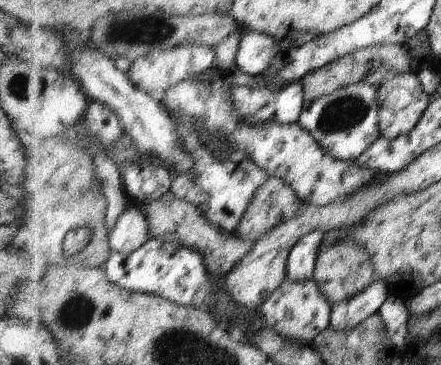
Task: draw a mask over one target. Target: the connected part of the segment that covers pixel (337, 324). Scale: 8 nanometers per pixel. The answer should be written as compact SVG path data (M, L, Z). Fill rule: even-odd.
M373 279L366 290L352 294L350 300L331 307L330 327L346 332L359 326L368 316L379 312L380 307L389 298L384 280Z

